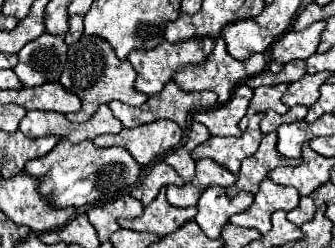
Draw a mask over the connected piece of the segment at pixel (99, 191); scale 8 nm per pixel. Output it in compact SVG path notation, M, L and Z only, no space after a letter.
M62 138L46 156L34 158L26 162L26 174L40 178L40 192L50 198L52 206L66 208L66 206L94 206L106 204L114 198L122 198L130 194L130 190L138 184L142 168L138 162L128 154L126 148L96 148L90 140L80 144L70 144Z

